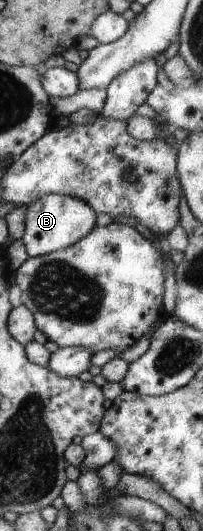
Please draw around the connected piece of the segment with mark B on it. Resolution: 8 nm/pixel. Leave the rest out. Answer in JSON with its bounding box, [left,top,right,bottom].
[21,193,96,257]

